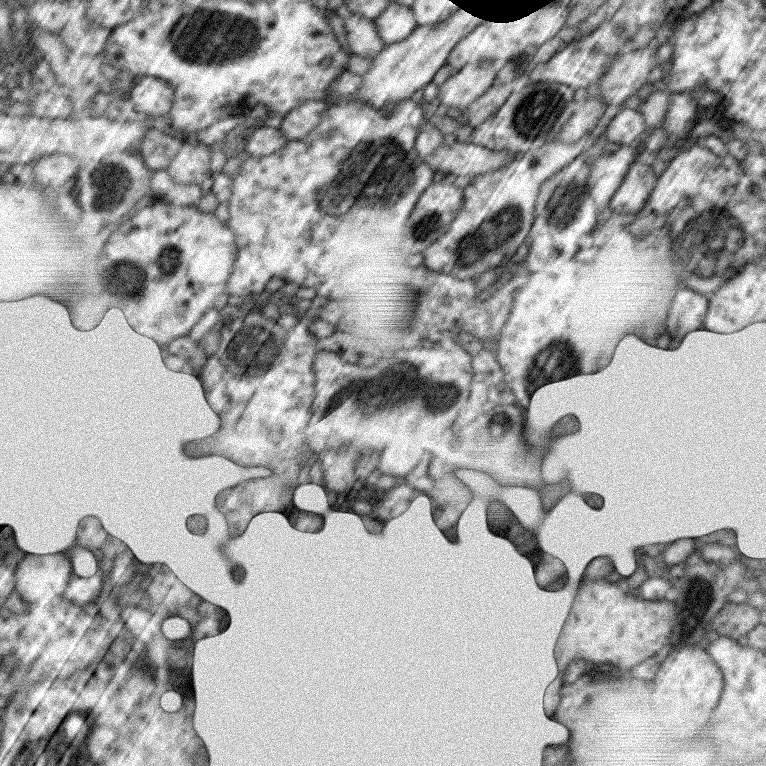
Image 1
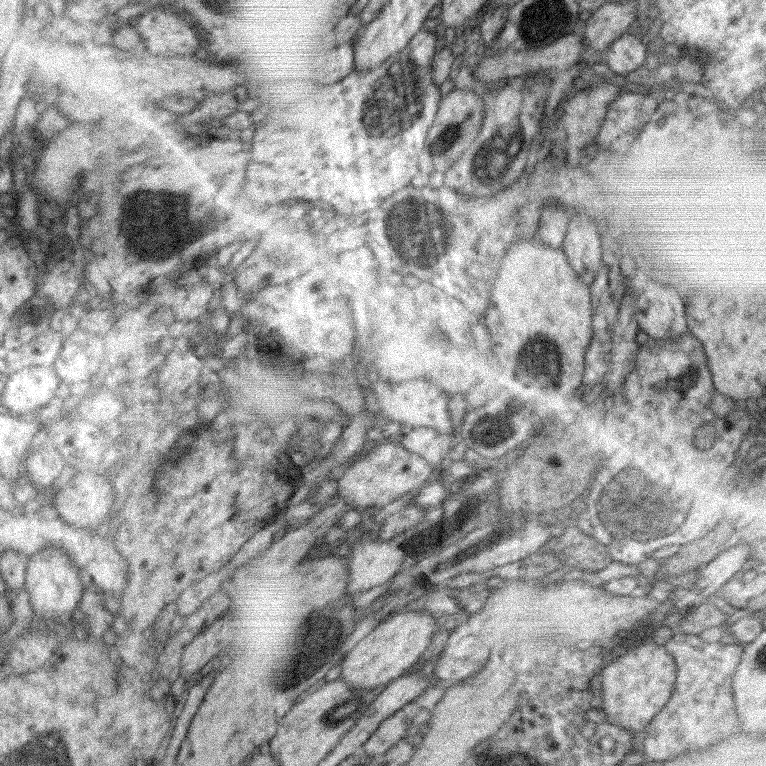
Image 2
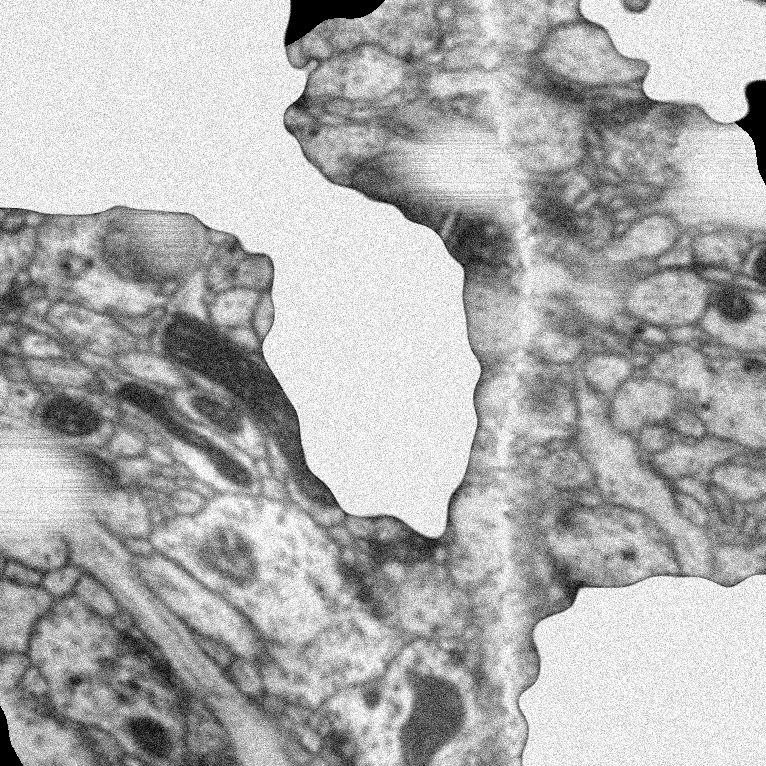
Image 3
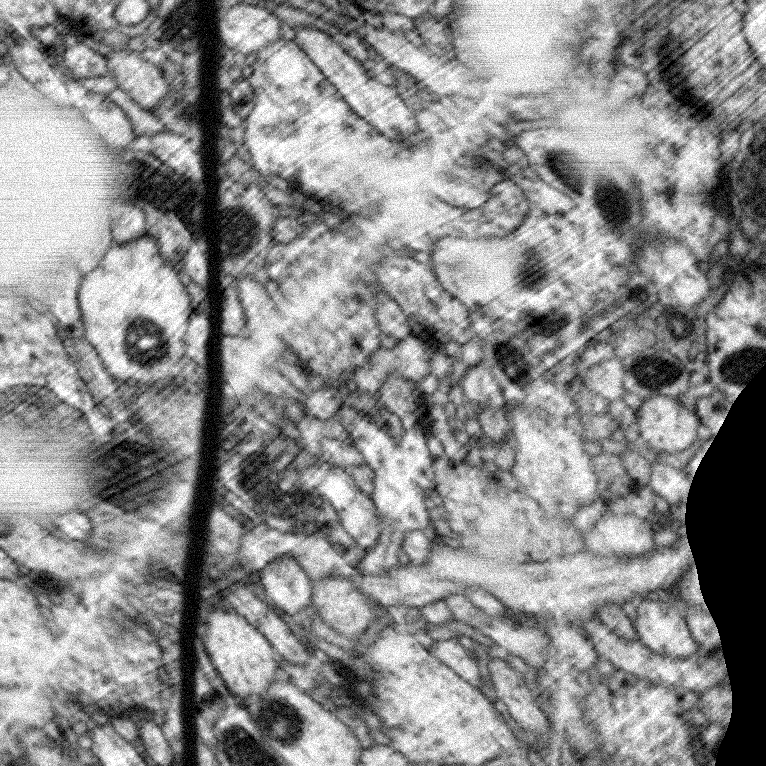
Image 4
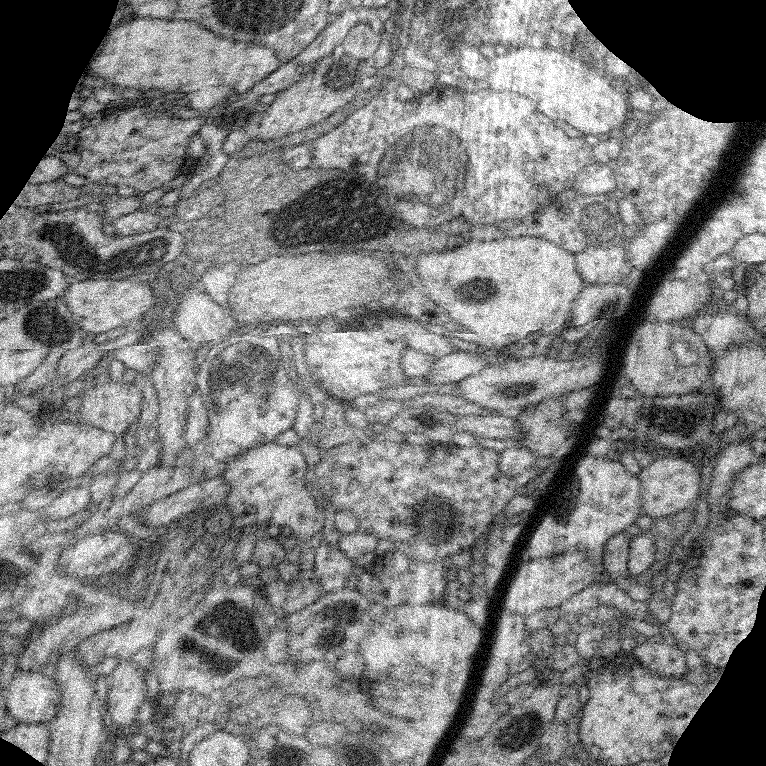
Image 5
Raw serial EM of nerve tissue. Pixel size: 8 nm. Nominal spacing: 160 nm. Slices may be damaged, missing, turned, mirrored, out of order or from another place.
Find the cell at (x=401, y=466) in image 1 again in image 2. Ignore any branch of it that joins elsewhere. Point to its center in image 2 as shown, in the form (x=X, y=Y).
(x=426, y=406)

